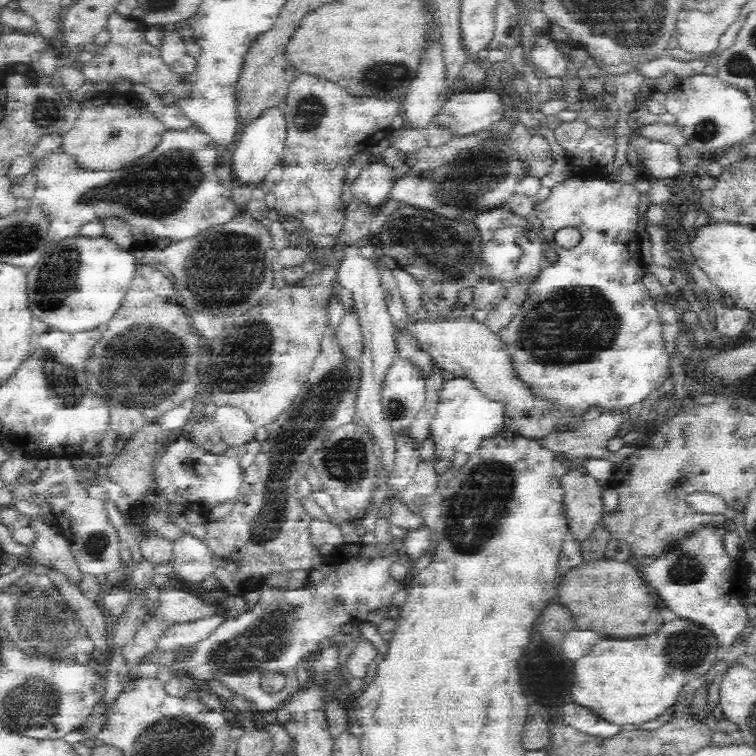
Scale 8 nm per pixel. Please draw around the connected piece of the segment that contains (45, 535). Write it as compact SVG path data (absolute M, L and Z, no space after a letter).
M44 522L30 523L36 531L36 546L32 554L38 564L47 566L49 570L59 572L65 576L70 584L77 586L81 581L80 567L70 548L70 542L60 536L52 526Z

